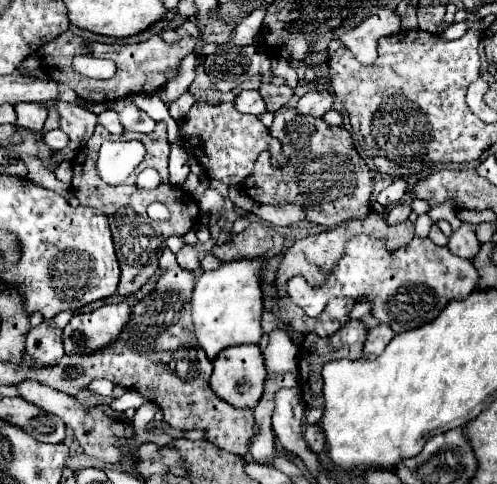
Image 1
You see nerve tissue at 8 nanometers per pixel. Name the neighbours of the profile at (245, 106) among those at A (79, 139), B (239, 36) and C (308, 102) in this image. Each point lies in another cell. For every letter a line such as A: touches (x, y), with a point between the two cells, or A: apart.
A: apart
B: apart
C: apart

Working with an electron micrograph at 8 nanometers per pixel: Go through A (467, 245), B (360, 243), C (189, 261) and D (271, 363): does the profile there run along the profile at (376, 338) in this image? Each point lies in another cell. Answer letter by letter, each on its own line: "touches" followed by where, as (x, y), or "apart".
A: apart
B: touches (389, 326)
C: apart
D: apart

